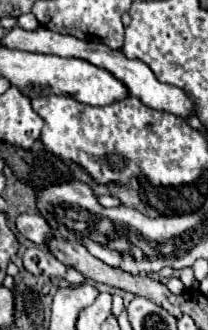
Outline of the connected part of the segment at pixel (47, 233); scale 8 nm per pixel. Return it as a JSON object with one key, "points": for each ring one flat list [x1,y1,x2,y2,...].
{"points":[[20,214,16,218,16,226,22,236,26,236,34,244,48,244,48,238,52,236,52,230,48,222,42,216,30,216,30,214]]}

